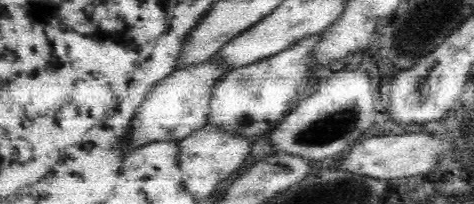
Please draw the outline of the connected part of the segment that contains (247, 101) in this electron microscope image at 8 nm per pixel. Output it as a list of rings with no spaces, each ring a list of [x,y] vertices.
[[[323,32],[307,36],[293,44],[291,48],[263,58],[255,64],[230,69],[212,86],[209,101],[207,125],[223,132],[232,132],[254,140],[259,135],[272,130],[278,121],[292,108],[292,100],[303,91],[304,81],[315,68],[310,52],[321,40]]]

